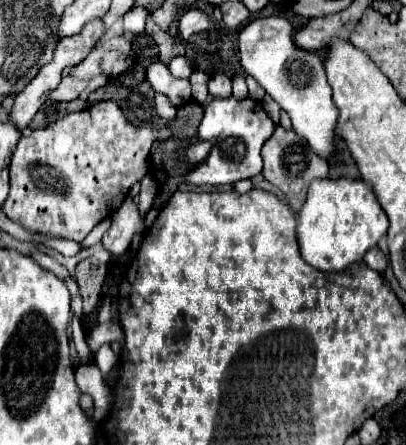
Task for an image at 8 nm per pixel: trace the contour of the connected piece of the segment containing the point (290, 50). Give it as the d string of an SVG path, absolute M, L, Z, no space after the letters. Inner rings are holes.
M259 18L249 22L239 36L241 66L251 74L265 92L291 116L293 130L303 136L319 156L329 158L333 150L333 128L337 108L331 100L331 86L325 78L325 68L315 52L299 48L291 40L291 24L285 18Z

